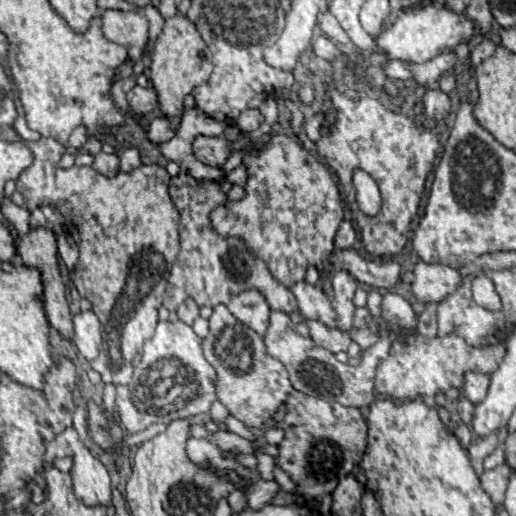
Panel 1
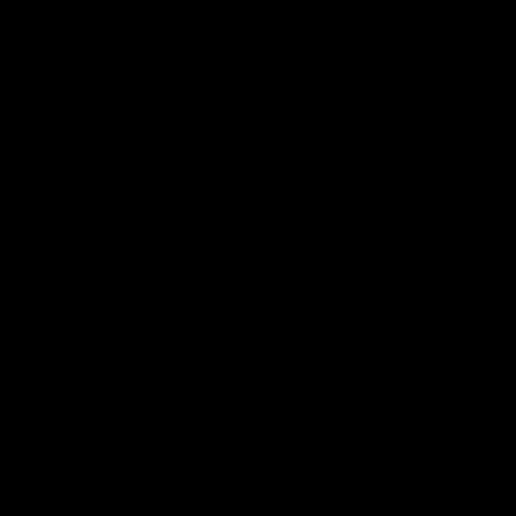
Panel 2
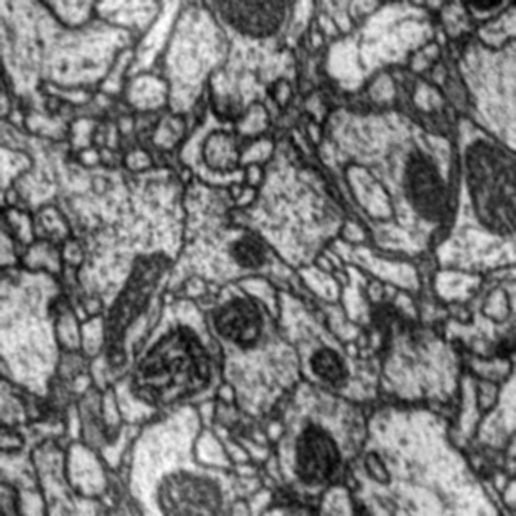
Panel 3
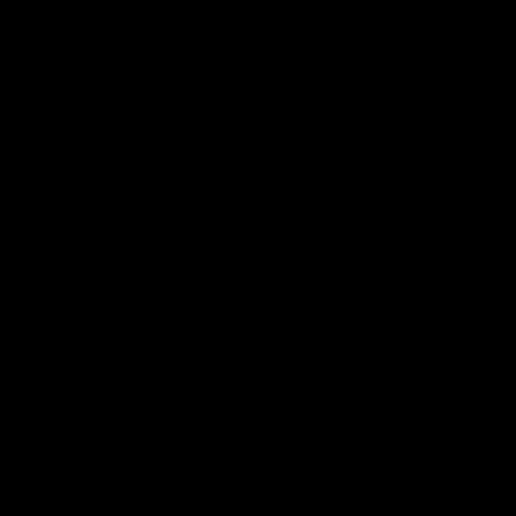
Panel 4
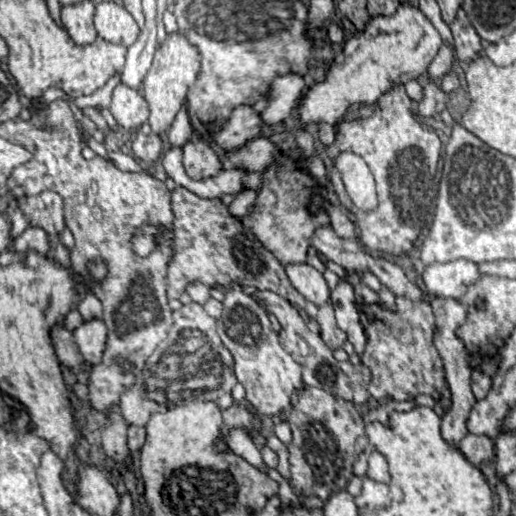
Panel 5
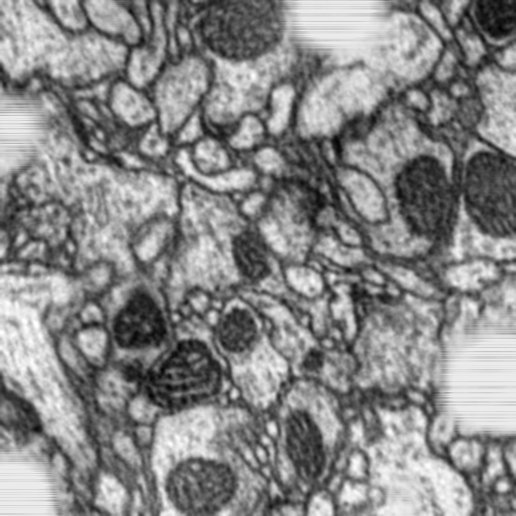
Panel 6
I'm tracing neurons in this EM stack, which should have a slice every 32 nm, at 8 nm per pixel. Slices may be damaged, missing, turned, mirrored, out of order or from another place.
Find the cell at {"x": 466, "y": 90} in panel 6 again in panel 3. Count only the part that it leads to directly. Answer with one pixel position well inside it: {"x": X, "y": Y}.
{"x": 439, "y": 74}

